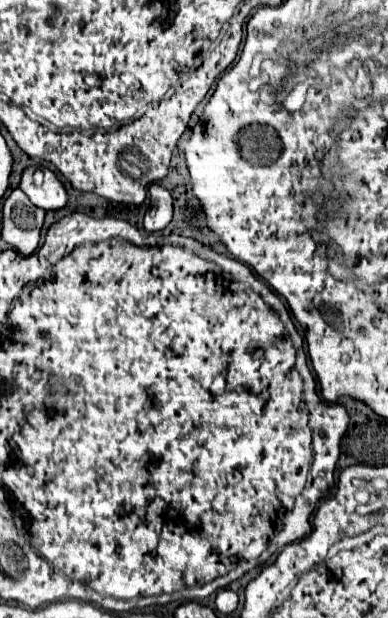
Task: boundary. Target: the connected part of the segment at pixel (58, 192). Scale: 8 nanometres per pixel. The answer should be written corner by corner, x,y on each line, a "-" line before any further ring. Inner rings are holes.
33,166
23,170
19,188
27,194
27,198
37,208
43,208
43,210
59,210
59,208
63,208
67,204
67,192
65,192
63,184
57,180
57,176
49,168
43,168
45,180
43,180
41,186
35,186
33,184
33,170
35,170

